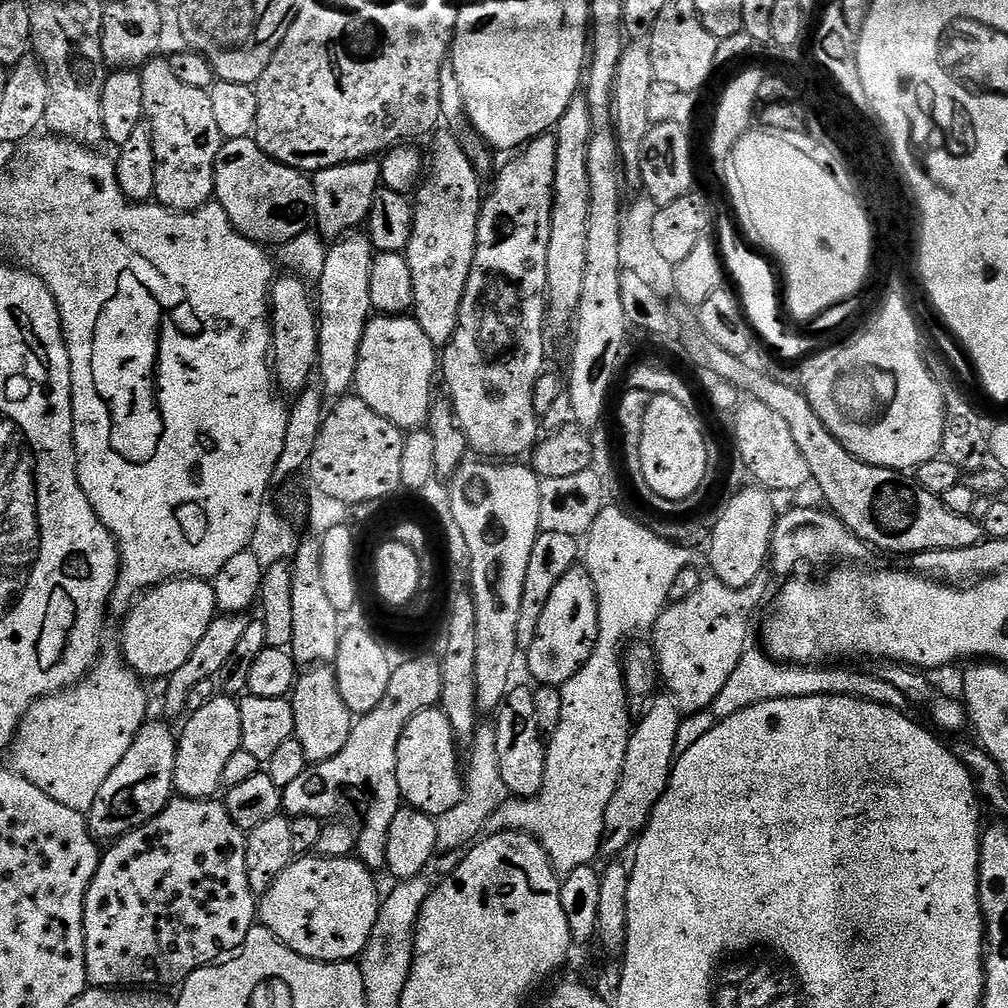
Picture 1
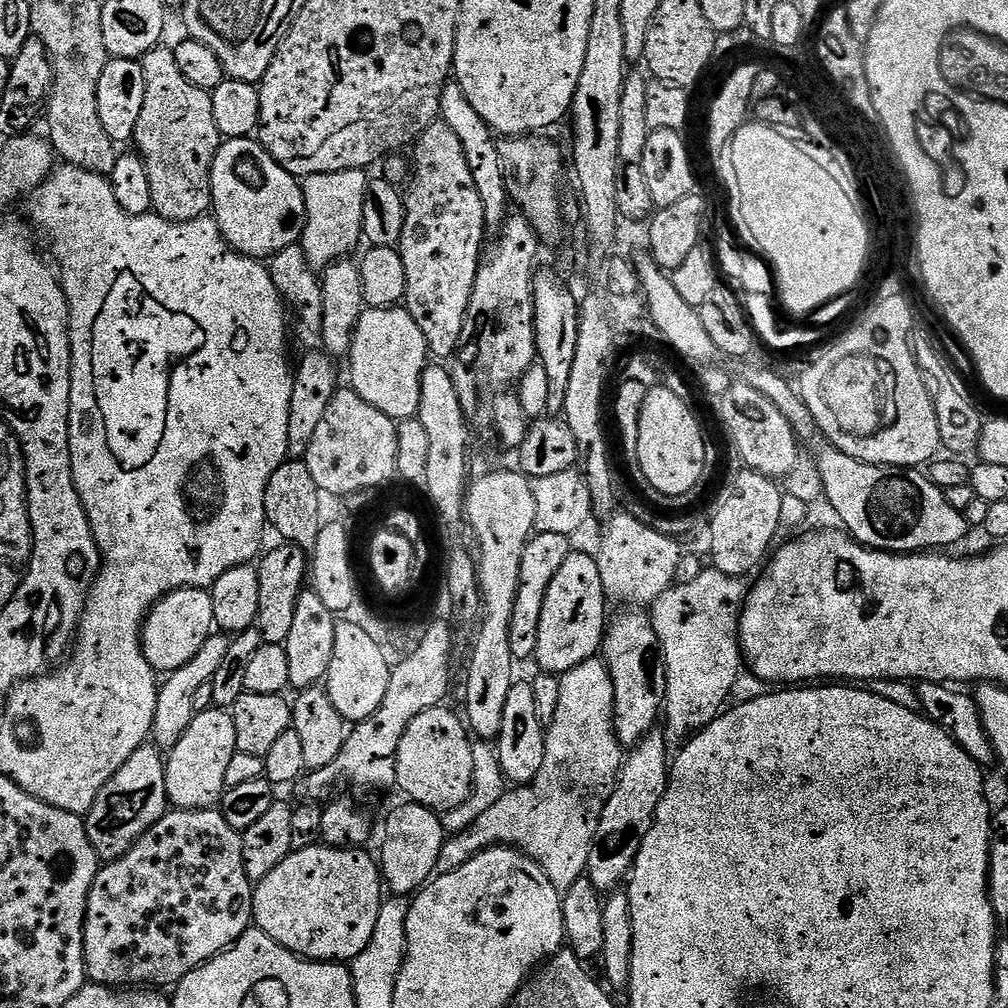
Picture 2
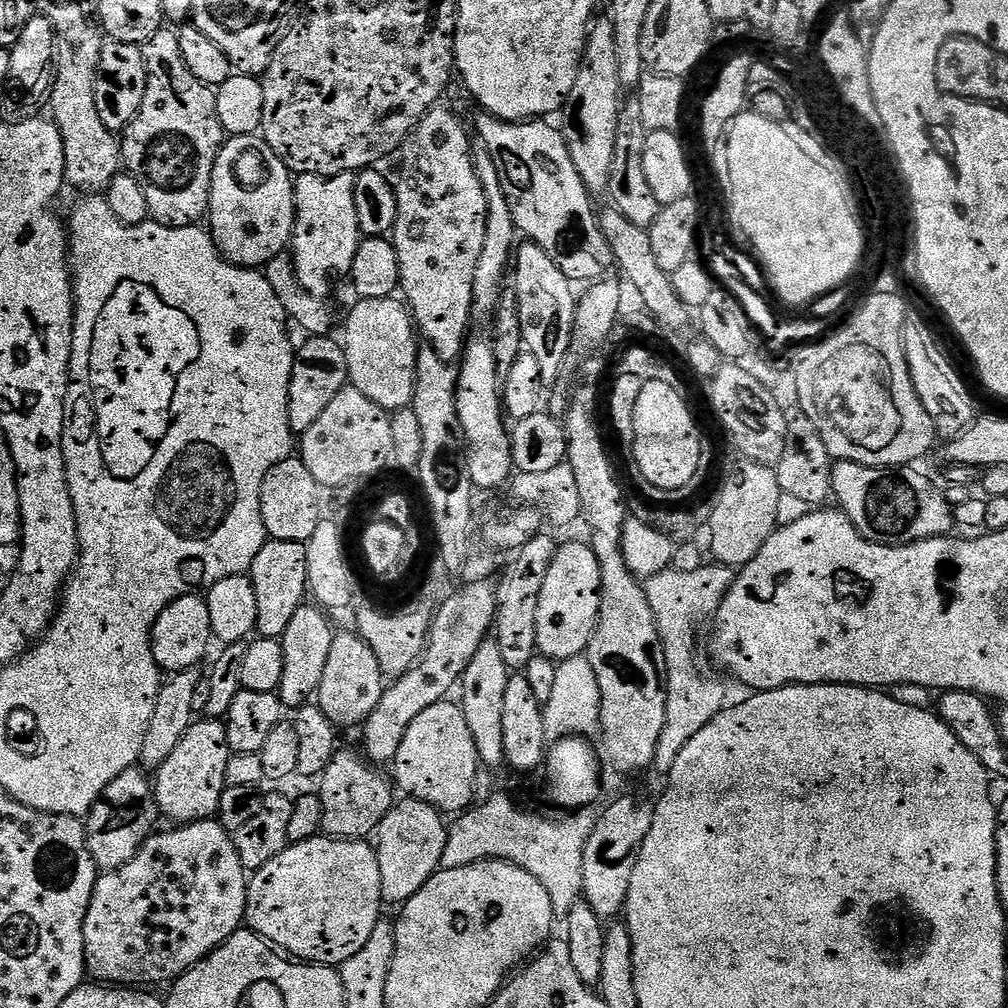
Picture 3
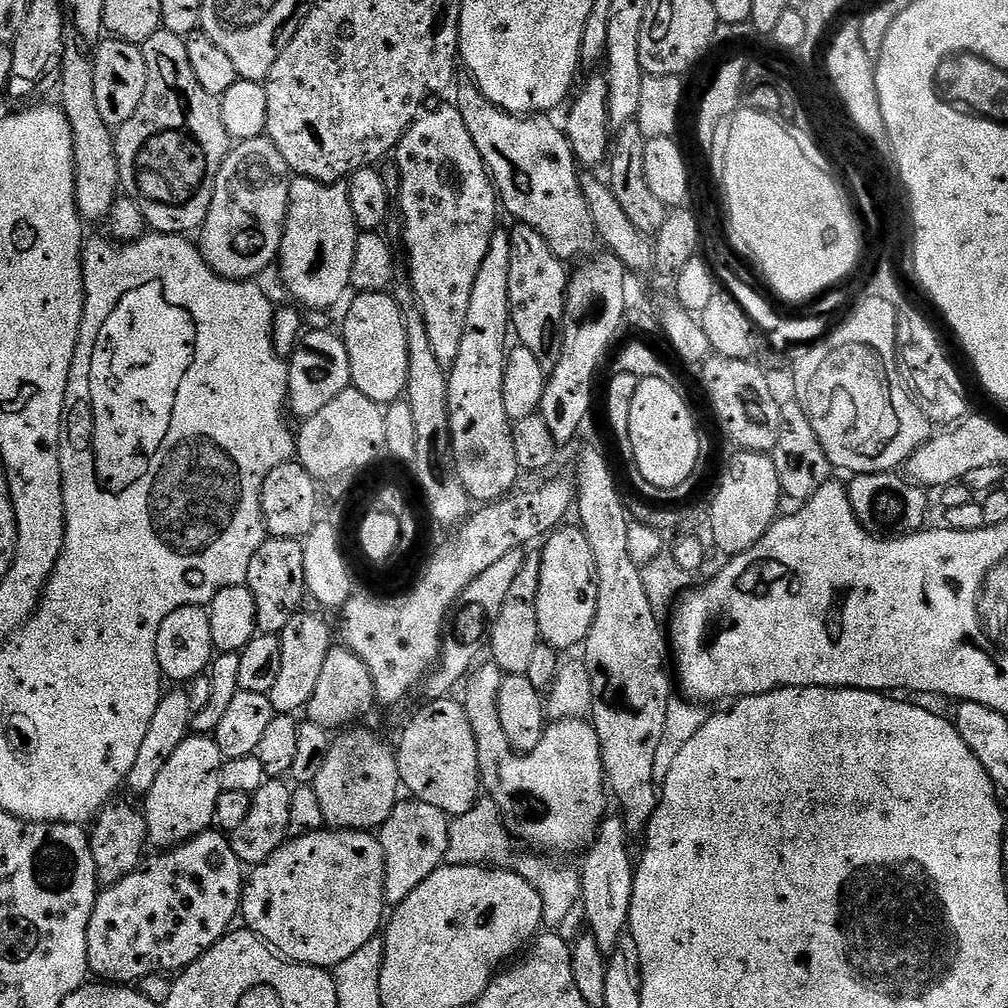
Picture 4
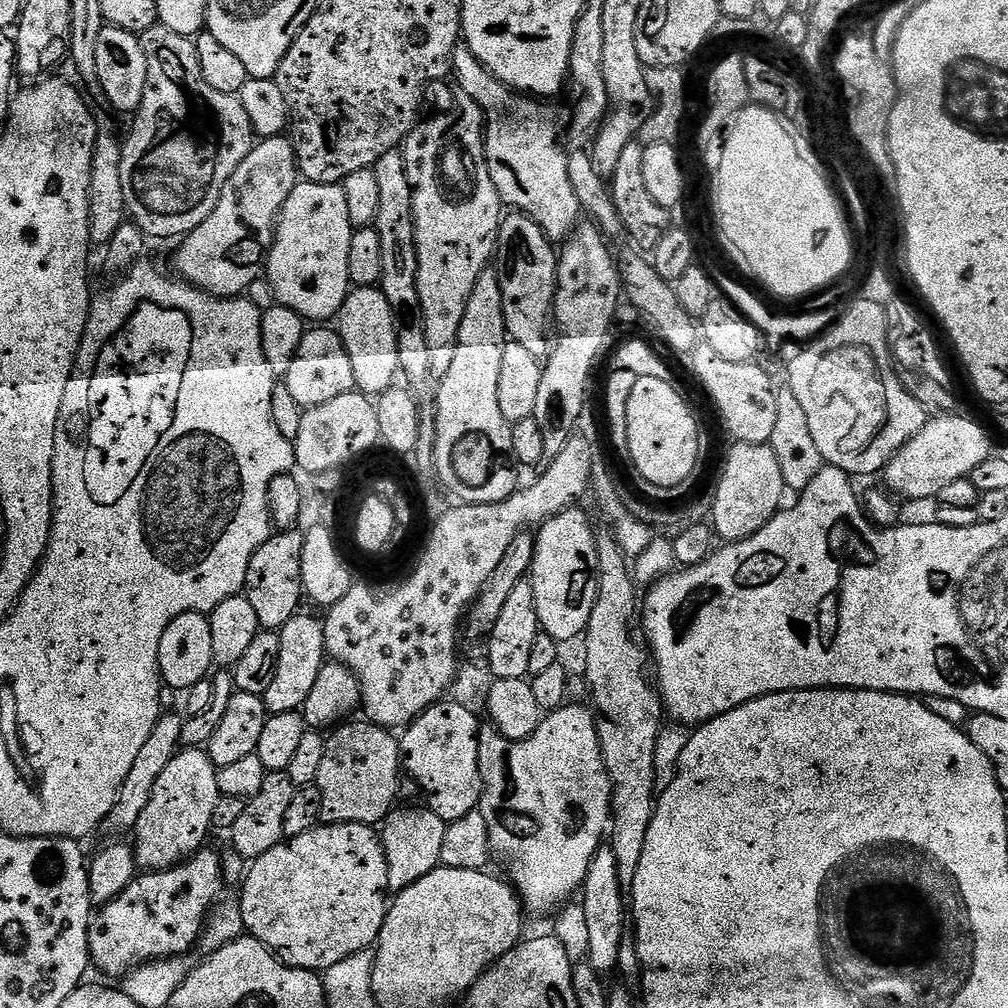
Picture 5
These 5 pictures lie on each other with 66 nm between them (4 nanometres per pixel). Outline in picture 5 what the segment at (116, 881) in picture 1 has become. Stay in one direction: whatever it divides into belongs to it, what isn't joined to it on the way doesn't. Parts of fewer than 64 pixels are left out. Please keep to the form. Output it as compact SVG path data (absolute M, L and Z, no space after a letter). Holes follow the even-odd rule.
M205 846L177 868L167 868L161 872L145 871L118 894L118 898L99 909L88 929L88 954L91 963L100 972L108 976L123 978L143 964L151 960L171 960L187 957L192 947L199 945L202 940L204 925L212 911L221 899L220 891L226 887L224 879L224 861L221 853L216 853L211 846Z

